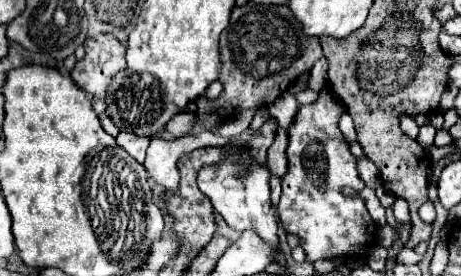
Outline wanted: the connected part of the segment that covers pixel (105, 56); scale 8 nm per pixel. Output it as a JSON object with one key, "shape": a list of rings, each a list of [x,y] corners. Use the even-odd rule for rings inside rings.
{"shape":[[[109,33],[87,37],[83,47],[85,57],[73,67],[71,79],[77,87],[93,95],[95,113],[103,113],[107,109],[107,85],[119,69],[125,69],[125,47]]]}

